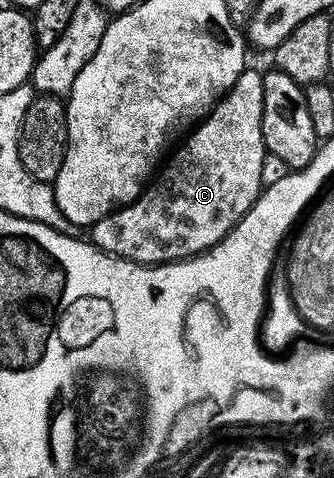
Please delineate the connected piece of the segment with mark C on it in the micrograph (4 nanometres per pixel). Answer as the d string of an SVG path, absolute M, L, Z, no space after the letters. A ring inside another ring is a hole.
M247 68L225 93L225 97L196 123L192 131L194 134L170 156L169 163L167 158L141 195L91 227L93 245L104 254L112 254L114 258L126 258L128 262L140 262L143 266L162 266L164 262L182 262L184 258L204 254L214 244L222 242L256 204L263 189L261 173L267 170L267 151L262 124L263 74L260 69Z

